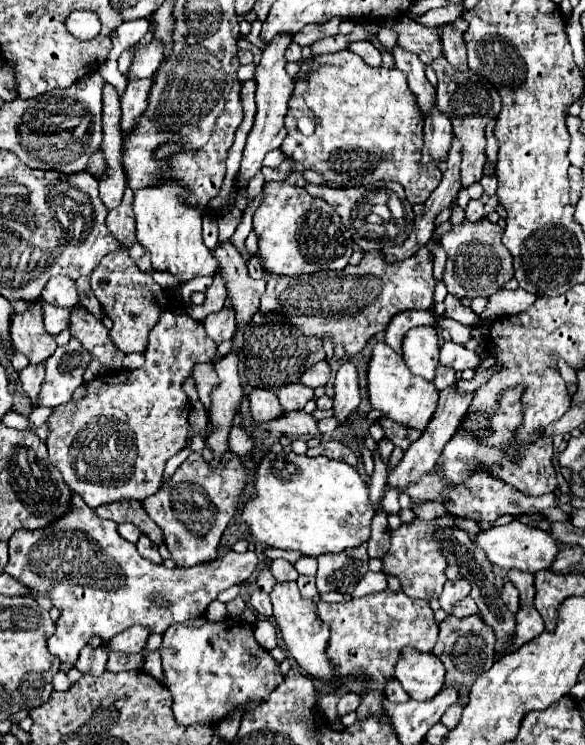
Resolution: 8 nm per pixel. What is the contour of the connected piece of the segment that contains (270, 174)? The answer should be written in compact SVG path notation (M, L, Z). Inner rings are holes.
M284 160L278 168L262 168L262 172L264 172L264 178L266 178L266 182L270 182L270 180L276 180L276 182L284 182L292 172L294 172L294 168L292 168L292 160Z

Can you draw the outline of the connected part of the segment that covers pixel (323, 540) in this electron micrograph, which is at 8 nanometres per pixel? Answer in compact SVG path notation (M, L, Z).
M294 452L286 454L268 454L258 462L258 496L250 500L242 512L244 522L250 526L254 538L264 546L274 546L280 550L298 550L308 556L320 556L328 552L342 552L348 548L358 548L370 540L370 522L376 514L368 486L346 462L328 460L324 456L308 458Z

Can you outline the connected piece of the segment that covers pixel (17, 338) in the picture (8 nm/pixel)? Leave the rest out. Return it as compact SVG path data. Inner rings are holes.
M32 304L24 314L12 316L10 336L14 348L22 352L30 360L30 364L46 362L56 350L54 336L44 330L40 304Z

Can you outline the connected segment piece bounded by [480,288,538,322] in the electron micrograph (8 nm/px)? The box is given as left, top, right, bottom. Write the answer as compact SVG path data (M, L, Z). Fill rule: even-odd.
M522 288L518 290L498 290L496 294L490 296L488 308L480 314L480 322L484 320L492 320L492 318L500 318L500 316L518 316L522 312L526 312L534 302L536 302L536 294L528 294Z

